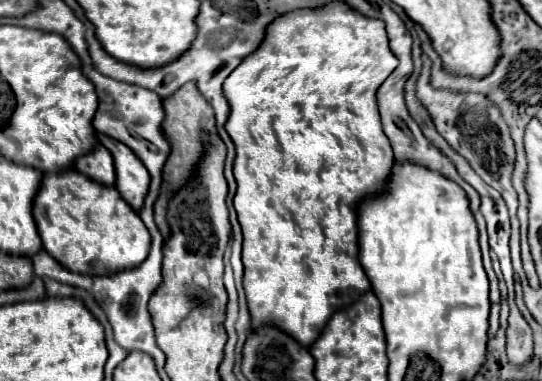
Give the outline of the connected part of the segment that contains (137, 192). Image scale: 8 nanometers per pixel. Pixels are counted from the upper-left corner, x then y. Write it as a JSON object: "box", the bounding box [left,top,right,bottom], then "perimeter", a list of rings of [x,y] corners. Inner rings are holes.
{"box":[97,132,149,210],"perimeter":[[[97,132],[97,140],[111,152],[115,162],[115,188],[135,210],[141,210],[149,188],[149,174],[143,162],[121,142]]]}

